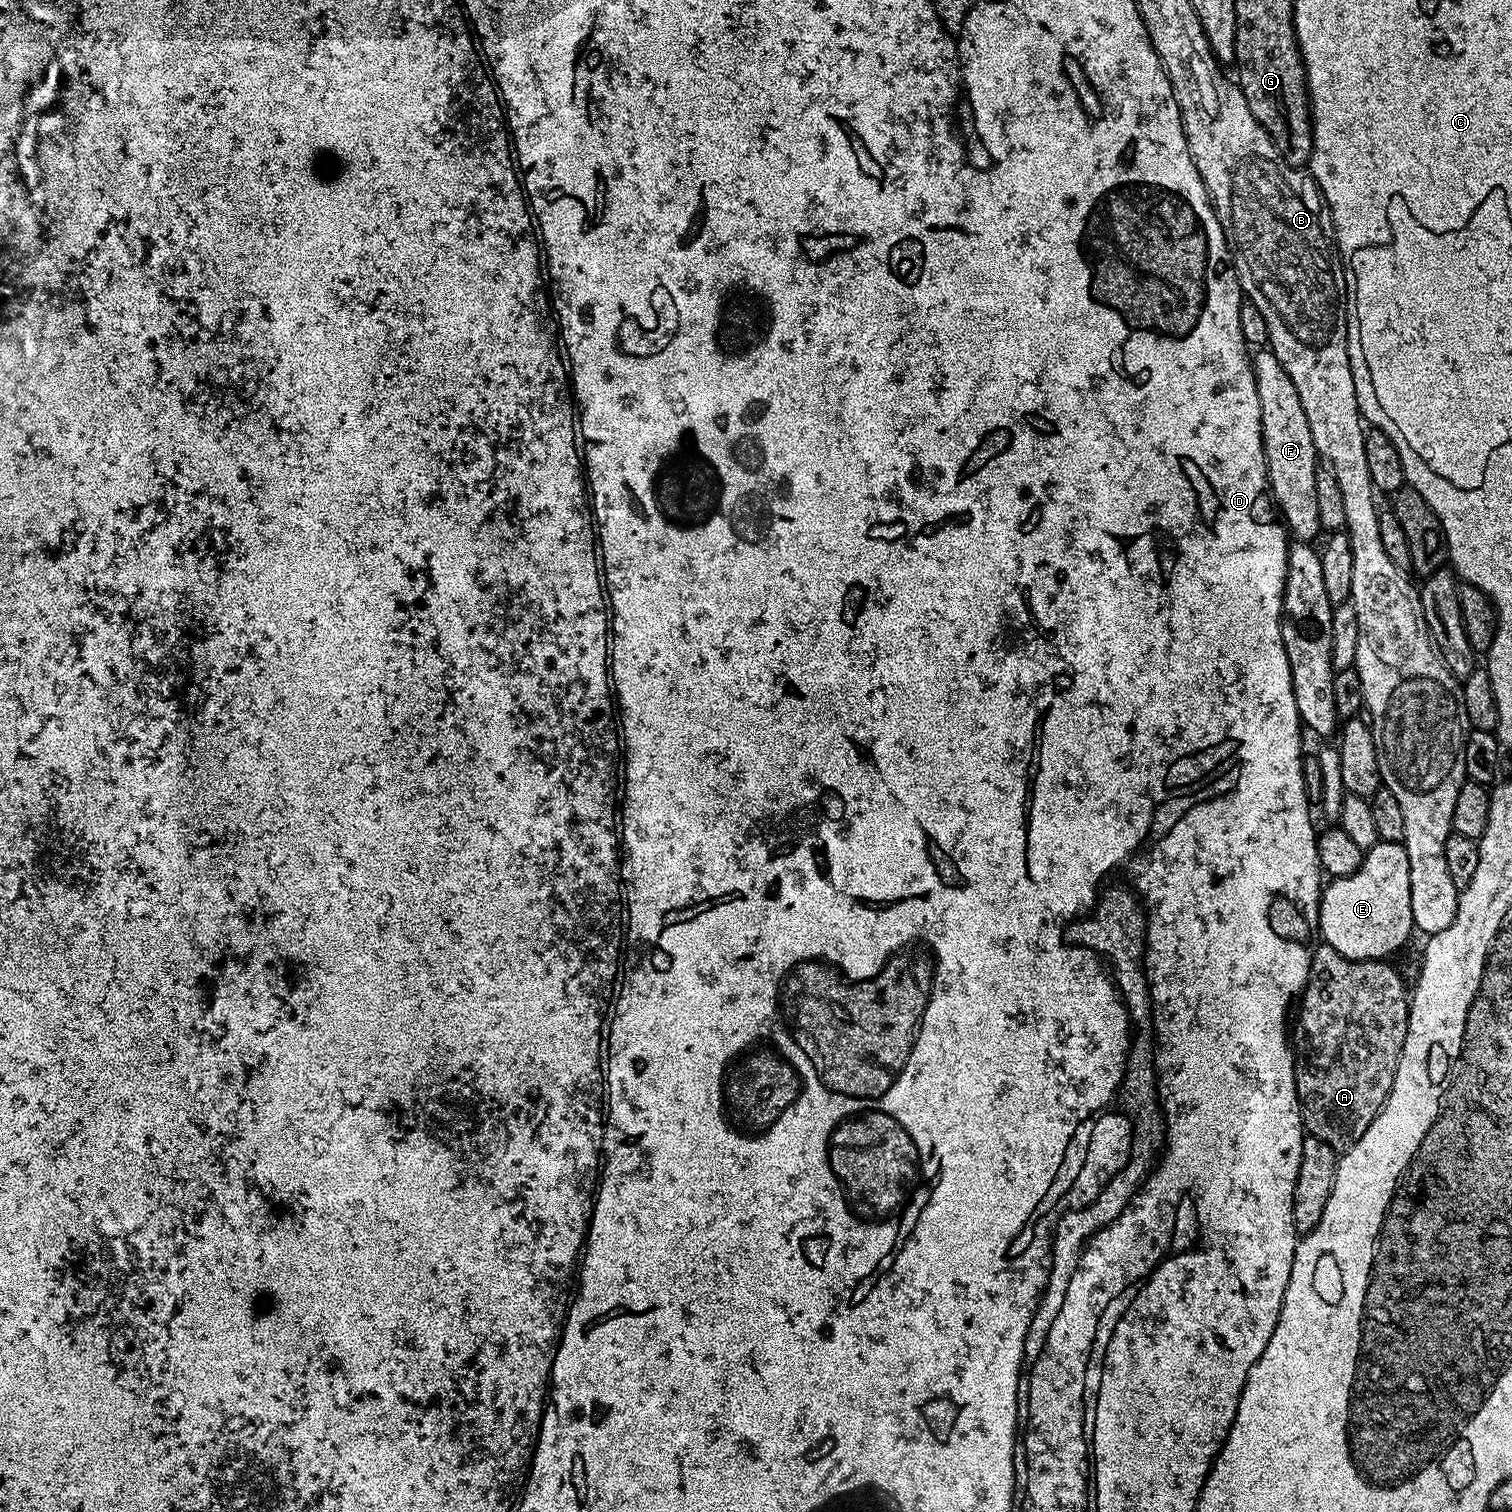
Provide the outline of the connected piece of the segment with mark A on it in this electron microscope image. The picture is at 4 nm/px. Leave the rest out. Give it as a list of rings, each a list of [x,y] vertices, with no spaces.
[[[1323,942],[1315,945],[1308,985],[1298,1000],[1300,1017],[1294,1020],[1296,1093],[1305,1133],[1322,1138],[1337,1154],[1349,1152],[1366,1134],[1370,1122],[1388,1100],[1408,1033],[1410,988],[1388,960],[1351,960]]]

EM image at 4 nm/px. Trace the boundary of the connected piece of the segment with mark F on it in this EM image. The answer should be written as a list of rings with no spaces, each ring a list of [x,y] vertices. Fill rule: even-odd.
[[[1271,350],[1257,351],[1252,356],[1252,369],[1262,414],[1262,446],[1266,454],[1270,495],[1291,539],[1315,541],[1315,536],[1322,532],[1314,490],[1318,457],[1314,434],[1310,434],[1310,422],[1306,422],[1306,410],[1302,410],[1302,398],[1298,398],[1290,374],[1282,370],[1282,362],[1278,362]]]

